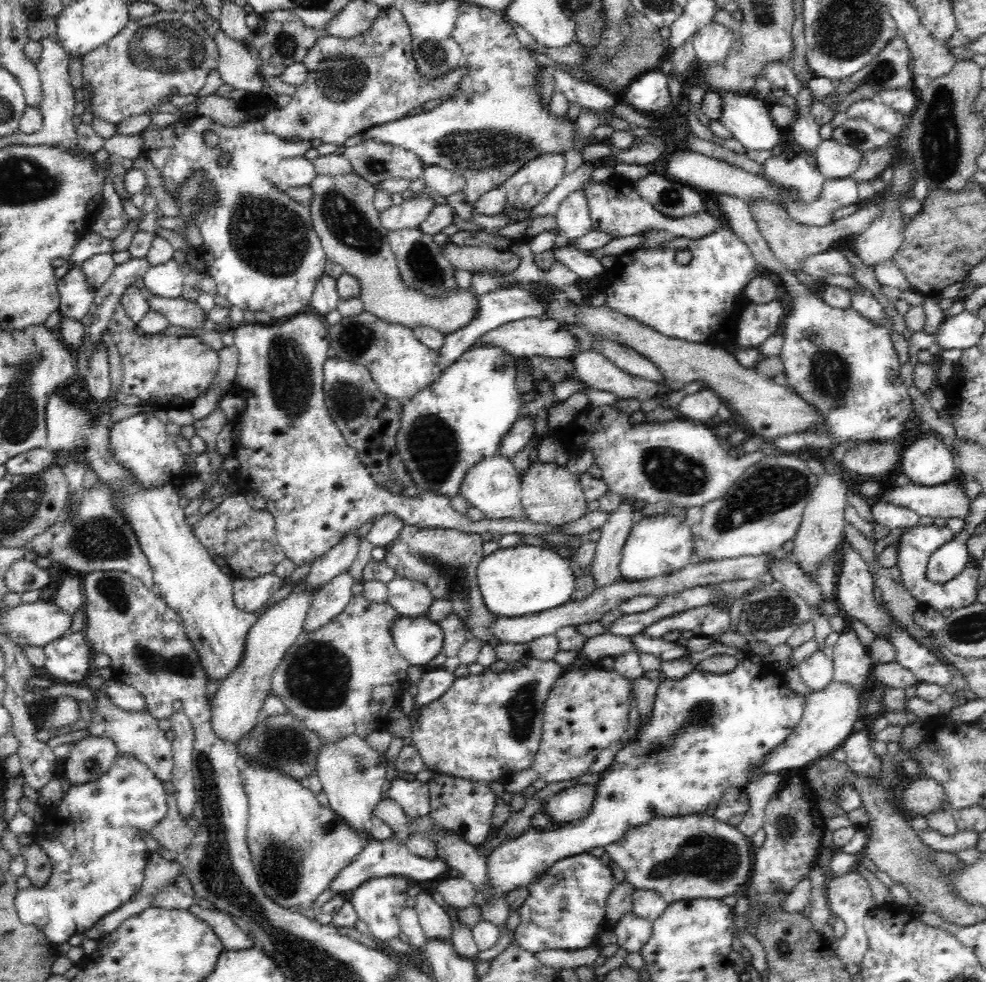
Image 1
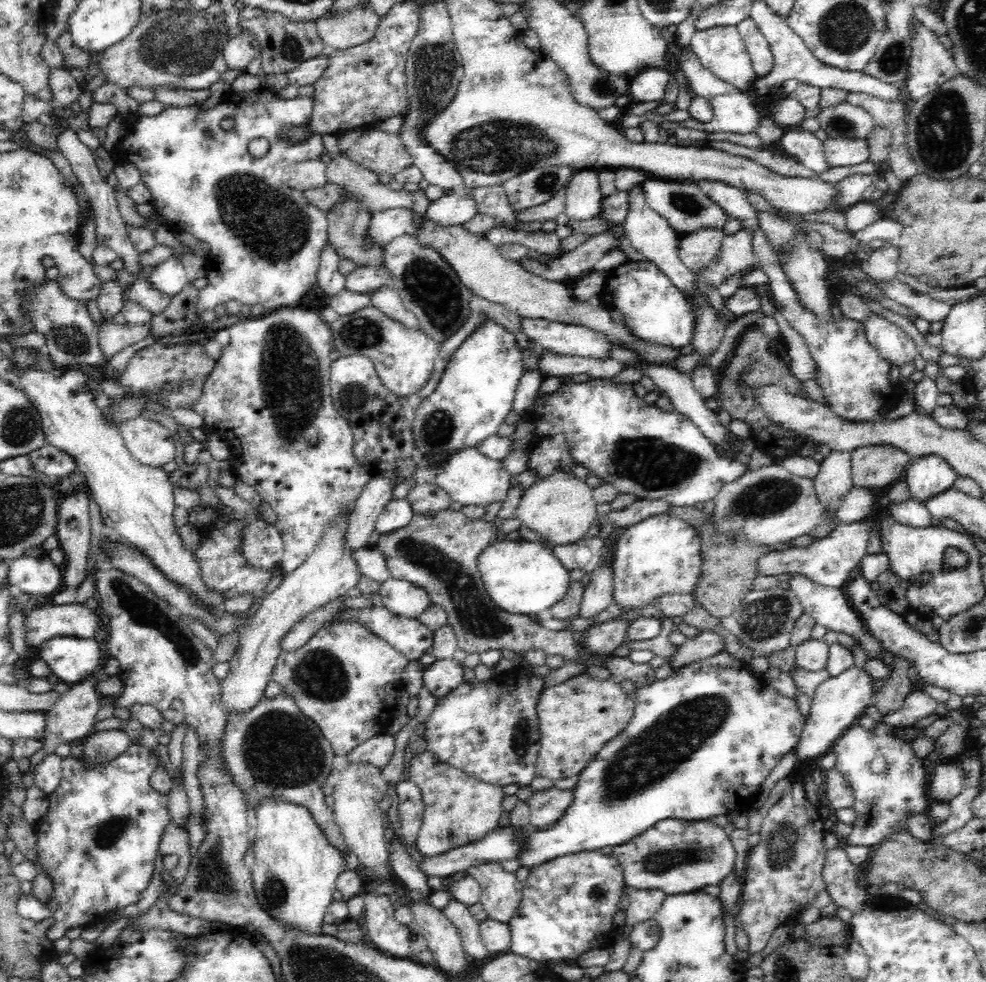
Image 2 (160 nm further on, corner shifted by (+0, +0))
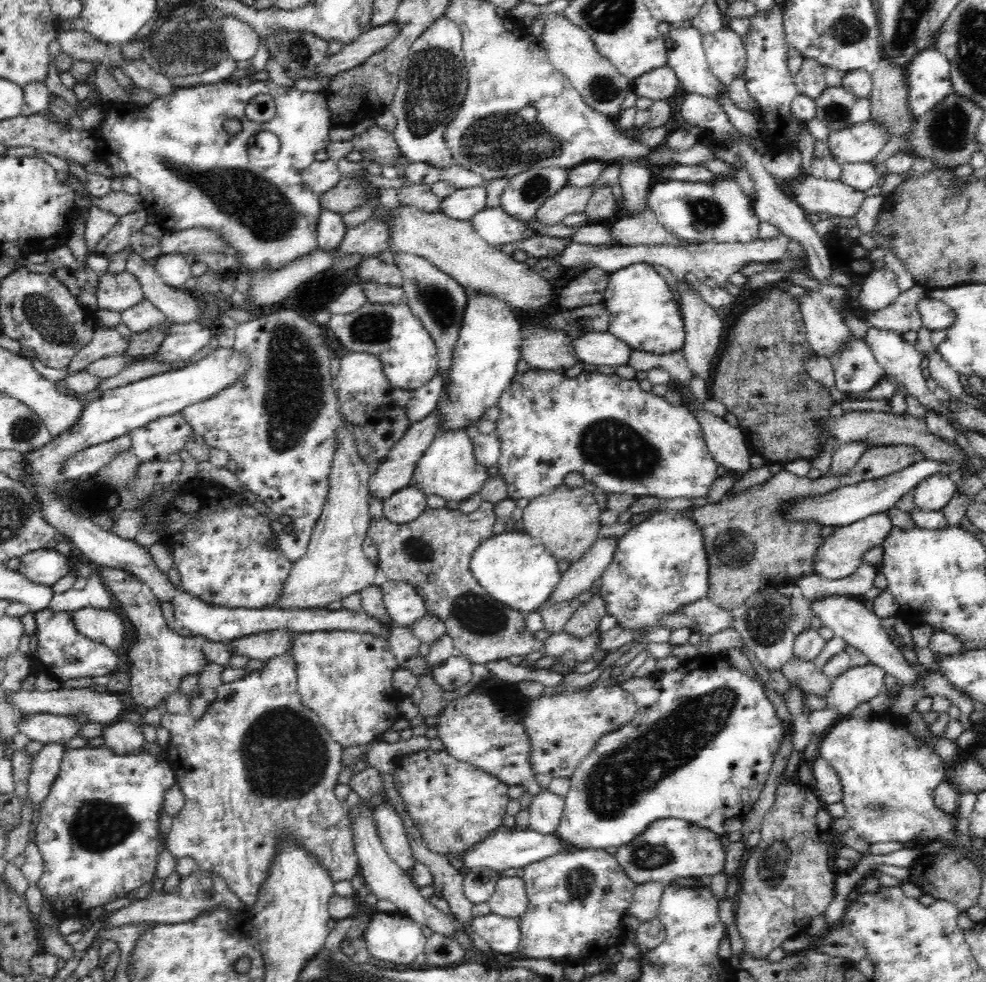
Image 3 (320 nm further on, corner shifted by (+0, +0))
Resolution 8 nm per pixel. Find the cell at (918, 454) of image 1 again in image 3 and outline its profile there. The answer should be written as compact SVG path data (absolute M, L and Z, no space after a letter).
M940 471L918 482L913 491L916 508L928 511L942 510L954 496L958 495L956 479Z

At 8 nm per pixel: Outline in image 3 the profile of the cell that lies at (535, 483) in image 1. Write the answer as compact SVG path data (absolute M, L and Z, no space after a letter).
M560 483L545 494L534 495L529 499L528 505L523 508L523 530L542 543L552 558L556 561L566 560L572 562L572 565L584 557L584 554L596 543L601 536L598 534L600 528L599 522L600 508L592 493L586 491L583 487L571 488Z

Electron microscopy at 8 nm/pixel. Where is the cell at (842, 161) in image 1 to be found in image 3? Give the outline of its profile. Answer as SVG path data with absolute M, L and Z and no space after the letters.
M870 118L863 125L836 130L828 136L828 149L840 164L871 162L887 145L889 129Z

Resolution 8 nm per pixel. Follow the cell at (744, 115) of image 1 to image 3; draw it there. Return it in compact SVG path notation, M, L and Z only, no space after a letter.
M672 25L669 33L666 34L666 41L668 42L667 66L675 71L681 91L700 94L717 102L728 94L726 87L710 71L704 47L702 46L702 35L696 27L692 25L686 27Z

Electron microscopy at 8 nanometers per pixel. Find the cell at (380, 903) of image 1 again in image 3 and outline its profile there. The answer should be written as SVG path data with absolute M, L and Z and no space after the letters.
M376 911L370 916L367 928L363 932L366 948L373 960L381 961L381 964L412 965L418 954L424 953L427 938L422 931L422 926L414 922L410 917L396 913Z

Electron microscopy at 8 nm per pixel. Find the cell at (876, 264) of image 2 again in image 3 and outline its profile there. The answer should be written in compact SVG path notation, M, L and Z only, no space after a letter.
M889 268L875 269L865 274L862 280L861 290L858 294L858 302L864 310L874 312L890 306L901 293L897 276Z

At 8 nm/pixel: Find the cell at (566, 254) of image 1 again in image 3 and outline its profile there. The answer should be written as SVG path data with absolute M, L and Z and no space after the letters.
M501 207L484 208L469 220L476 232L492 246L533 237L537 231L508 215Z

